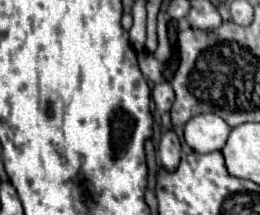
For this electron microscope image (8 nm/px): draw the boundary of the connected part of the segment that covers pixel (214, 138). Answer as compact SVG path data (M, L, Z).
M199 114L185 124L185 142L193 152L209 154L223 150L231 128L217 114Z

